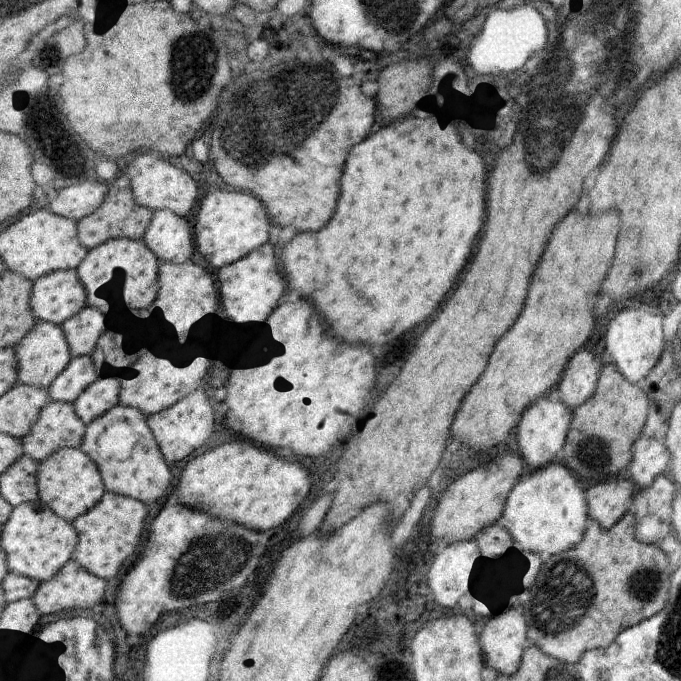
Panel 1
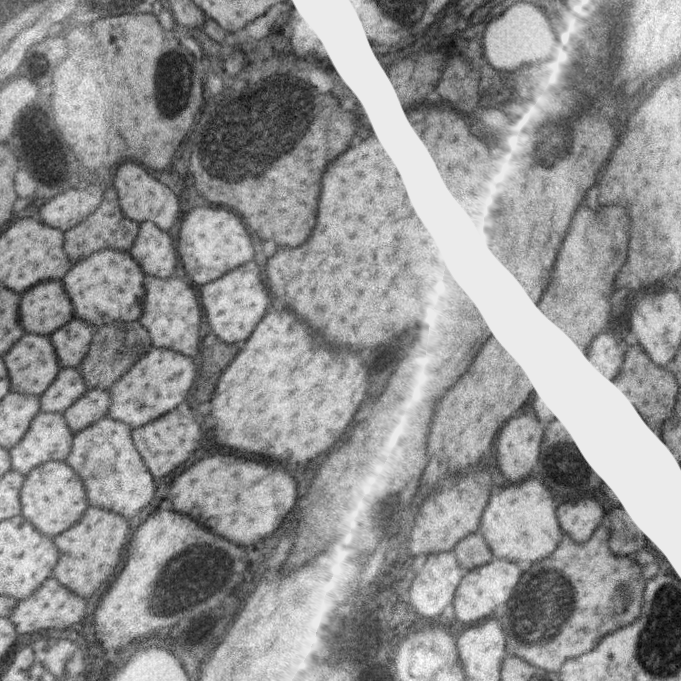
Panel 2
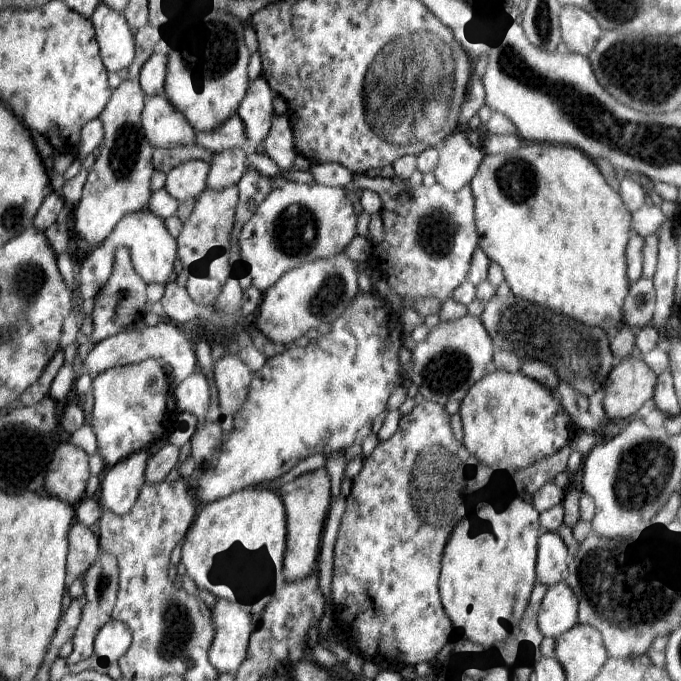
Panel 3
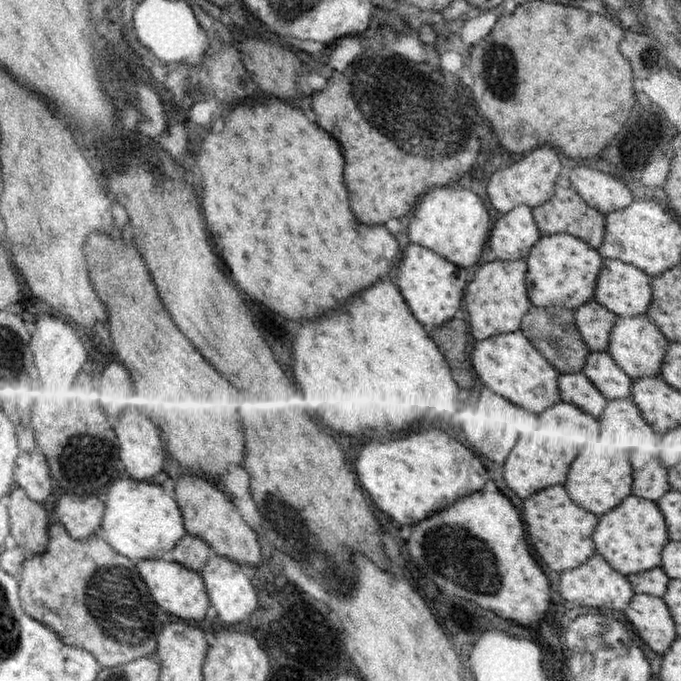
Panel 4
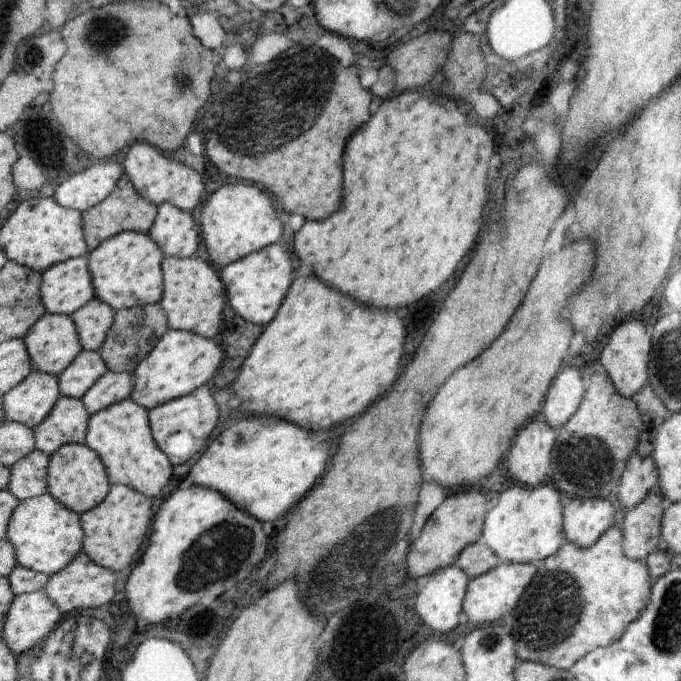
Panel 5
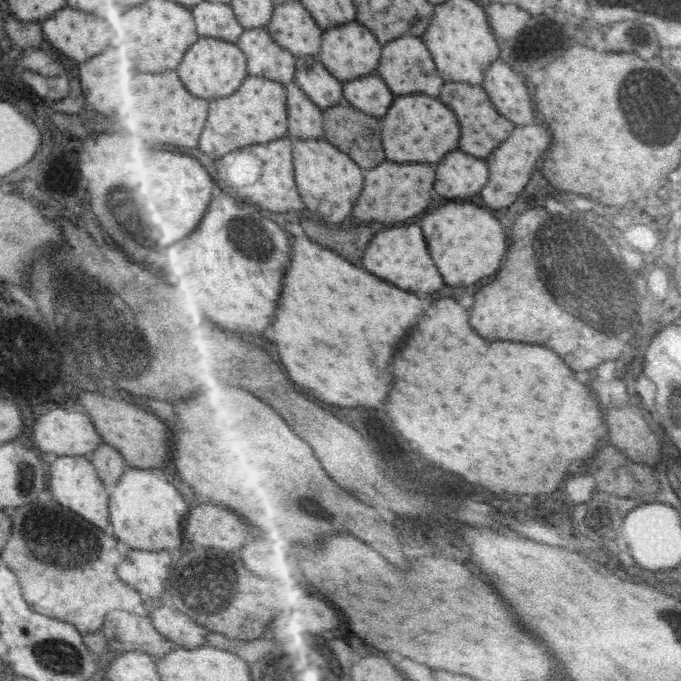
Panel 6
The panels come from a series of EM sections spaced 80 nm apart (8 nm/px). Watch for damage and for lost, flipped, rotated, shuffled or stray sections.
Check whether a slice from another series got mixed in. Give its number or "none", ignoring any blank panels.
3

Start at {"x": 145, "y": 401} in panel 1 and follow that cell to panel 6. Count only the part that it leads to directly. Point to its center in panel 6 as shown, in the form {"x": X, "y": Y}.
{"x": 328, "y": 183}

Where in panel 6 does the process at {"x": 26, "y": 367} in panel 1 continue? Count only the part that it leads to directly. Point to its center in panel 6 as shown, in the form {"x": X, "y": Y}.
{"x": 351, "y": 52}

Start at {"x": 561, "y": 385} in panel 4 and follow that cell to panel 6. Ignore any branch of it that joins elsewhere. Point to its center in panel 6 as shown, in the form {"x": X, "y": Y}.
{"x": 304, "y": 123}

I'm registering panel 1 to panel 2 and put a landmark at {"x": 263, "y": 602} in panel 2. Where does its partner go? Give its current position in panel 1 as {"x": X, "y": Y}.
{"x": 280, "y": 586}

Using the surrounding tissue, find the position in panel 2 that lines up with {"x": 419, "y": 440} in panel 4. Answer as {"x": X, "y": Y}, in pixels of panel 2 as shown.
{"x": 239, "y": 456}

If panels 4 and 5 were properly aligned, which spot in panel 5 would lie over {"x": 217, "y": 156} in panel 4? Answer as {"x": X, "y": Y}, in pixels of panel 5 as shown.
{"x": 469, "y": 156}

